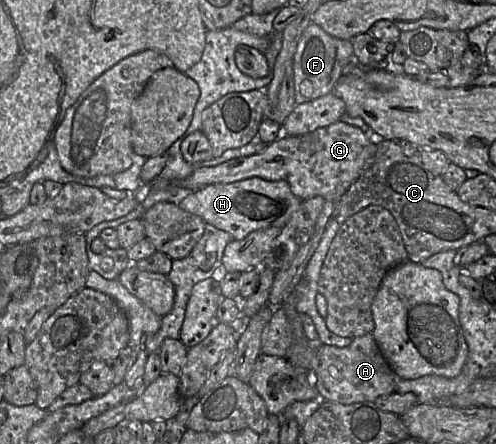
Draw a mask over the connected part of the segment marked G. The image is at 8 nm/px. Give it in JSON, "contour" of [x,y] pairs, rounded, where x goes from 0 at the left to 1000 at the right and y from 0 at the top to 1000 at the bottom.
{"contour":[[[683,270],[609,304],[569,302],[522,347],[466,358],[438,374],[397,378],[375,403],[355,412],[355,421],[369,437],[423,414],[470,412],[522,399],[536,408],[579,408],[589,435],[609,453],[647,441],[655,450],[679,455],[746,372],[758,340],[758,324],[736,297]]]}

